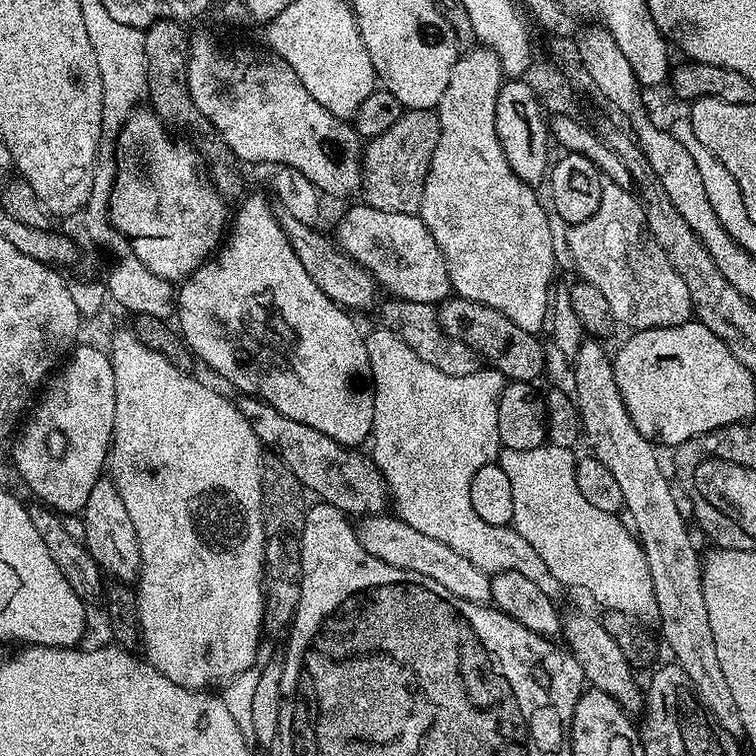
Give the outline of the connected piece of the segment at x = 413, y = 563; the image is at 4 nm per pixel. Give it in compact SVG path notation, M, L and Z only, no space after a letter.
M395 514L365 516L355 525L355 529L361 546L370 554L374 554L374 558L402 570L409 576L426 578L433 585L437 584L440 587L437 589L443 590L449 596L457 596L483 605L491 601L492 581L489 573L478 570L478 566L474 566L470 558L462 558L462 554L438 542L438 538L429 538L427 534L422 534L422 530L414 530L414 526L410 526L399 516Z

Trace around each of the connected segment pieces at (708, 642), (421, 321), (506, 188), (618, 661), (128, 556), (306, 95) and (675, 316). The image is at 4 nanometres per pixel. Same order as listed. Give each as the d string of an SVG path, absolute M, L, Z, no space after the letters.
M596 338L585 339L584 343L580 345L580 349L578 350L578 354L574 358L574 363L573 364L576 364L576 365L574 365L573 368L572 368L572 380L573 380L574 383L576 383L576 392L574 391L574 399L576 401L576 409L578 409L580 411L580 427L582 429L583 439L586 441L586 444L587 444L587 440L588 440L589 446L592 447L592 448L589 448L590 452L591 452L591 455L596 456L598 458L598 462L602 462L602 466L606 466L606 470L610 470L610 474L614 474L614 478L618 482L618 487L622 489L622 498L624 499L624 508L626 509L626 512L629 512L629 514L632 515L632 520L630 519L631 527L634 529L635 535L638 537L638 539L640 541L640 547L643 548L644 553L646 554L646 566L650 566L650 582L654 586L654 598L656 599L656 616L658 617L658 621L660 620L660 632L661 633L659 632L659 635L662 637L662 640L663 640L662 635L664 635L664 640L665 640L666 643L668 643L669 650L672 651L671 659L678 666L682 666L682 670L686 670L686 678L690 678L690 682L692 683L693 692L696 693L696 696L700 700L700 703L704 705L704 708L709 712L709 714L711 714L712 717L714 717L714 719L716 719L716 721L718 722L718 726L722 726L722 730L726 730L728 733L730 733L734 737L737 737L737 738L743 737L744 736L744 727L742 726L742 714L738 714L738 706L734 702L734 693L732 693L732 691L730 691L730 686L728 685L728 683L726 683L726 674L722 674L722 666L718 663L718 646L716 645L716 639L714 638L714 630L710 630L710 614L706 610L706 598L704 597L704 587L702 586L702 578L704 577L704 574L703 574L703 571L702 571L702 556L701 556L701 553L699 553L699 554L696 553L696 548L695 548L694 545L692 545L692 536L691 536L690 533L688 533L687 526L684 525L684 516L683 516L682 513L680 513L679 506L676 505L676 496L675 496L674 493L672 493L672 488L671 488L670 485L668 485L668 480L667 480L666 477L664 477L663 470L660 469L660 460L659 460L658 457L656 457L655 450L652 449L652 448L655 448L654 444L653 444L653 441L647 440L646 437L643 434L641 434L641 432L638 430L638 426L634 426L634 422L630 418L630 414L628 413L628 410L626 408L626 402L622 398L622 394L618 390L618 382L614 378L614 370L612 369L612 356L610 355L610 352L607 352L607 350L604 349L603 346L600 345L600 344L603 344L603 343L601 343L601 341L599 339L596 339Z
M388 298L384 305L381 303L379 327L393 332L418 358L422 358L434 370L442 370L442 374L450 374L454 378L473 376L482 367L480 356L466 342L458 342L458 338L450 338L446 330L442 330L438 308L435 304L426 302L410 302L399 298Z
M473 47L457 59L446 94L442 94L438 105L440 137L426 174L418 215L426 230L430 230L434 242L438 242L438 250L442 250L455 295L496 308L506 314L510 322L522 326L522 330L539 333L545 327L550 311L548 287L556 268L556 252L552 249L553 221L546 208L544 213L536 197L537 189L522 182L522 178L510 170L502 142L498 142L496 107L498 90L505 79L498 58L489 48Z
M567 612L562 616L562 638L572 656L582 666L582 674L585 681L591 687L602 690L618 702L624 711L629 714L636 714L644 707L645 693L636 685L637 673L630 662L626 662L626 654L622 654L622 646L610 638L610 634L604 629L603 623L596 620L588 612Z
M101 475L94 482L94 490L90 490L90 498L86 498L86 506L82 513L84 519L84 536L82 543L105 577L125 586L131 585L140 574L140 543L134 530L134 522L130 522L130 514L122 503L115 482L111 475Z
M208 36L191 37L188 45L188 93L190 98L194 98L194 106L202 110L207 127L212 127L224 139L225 146L248 164L272 164L299 170L325 197L352 196L355 192L357 195L364 179L361 136L347 119L330 114L326 106L317 102L314 94L302 86L302 78L294 74L294 66L271 51L263 51L236 48L231 56Z
M605 183L598 210L567 231L568 252L580 271L579 279L590 282L605 296L617 325L625 324L628 330L676 328L693 319L690 290L686 290L682 274L670 266L662 246L648 233L644 206L629 189Z

